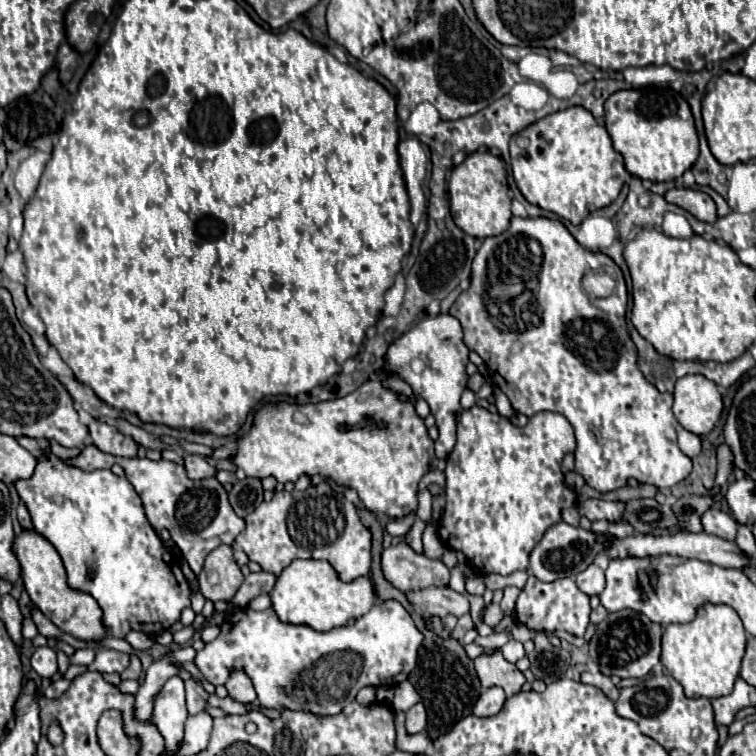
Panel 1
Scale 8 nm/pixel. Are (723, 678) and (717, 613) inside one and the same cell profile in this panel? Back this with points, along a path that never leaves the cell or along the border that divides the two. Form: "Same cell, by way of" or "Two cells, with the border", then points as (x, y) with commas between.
Same cell, by way of (722, 673)

